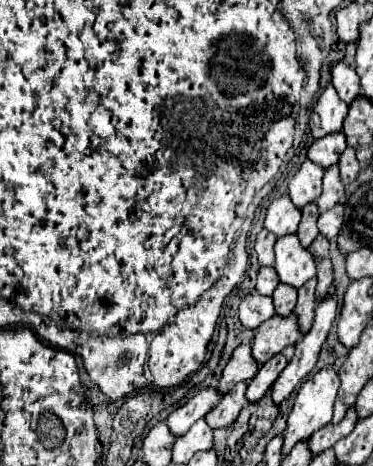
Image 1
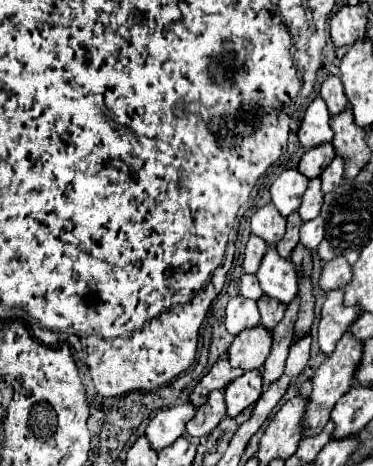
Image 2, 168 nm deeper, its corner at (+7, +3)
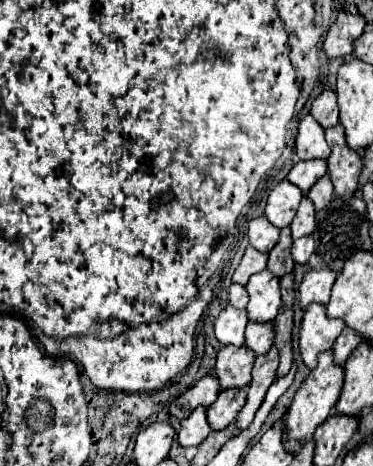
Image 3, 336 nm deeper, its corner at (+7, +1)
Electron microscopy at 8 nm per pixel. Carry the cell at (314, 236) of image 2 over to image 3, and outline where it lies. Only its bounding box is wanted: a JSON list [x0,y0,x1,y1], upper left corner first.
[292,235,314,265]

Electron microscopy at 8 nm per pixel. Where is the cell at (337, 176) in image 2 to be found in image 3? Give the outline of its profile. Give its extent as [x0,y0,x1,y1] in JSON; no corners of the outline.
[306,175,332,211]

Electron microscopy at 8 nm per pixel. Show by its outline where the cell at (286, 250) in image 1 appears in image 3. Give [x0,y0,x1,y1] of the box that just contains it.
[246,269,280,323]

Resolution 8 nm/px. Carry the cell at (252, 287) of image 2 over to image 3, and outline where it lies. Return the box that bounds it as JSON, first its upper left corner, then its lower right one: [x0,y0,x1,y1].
[228,285,248,309]

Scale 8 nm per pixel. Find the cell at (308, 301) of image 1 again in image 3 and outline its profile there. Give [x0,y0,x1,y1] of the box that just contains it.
[236,349,278,431]

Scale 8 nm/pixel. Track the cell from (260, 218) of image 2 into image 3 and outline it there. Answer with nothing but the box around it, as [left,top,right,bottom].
[248,217,280,253]

